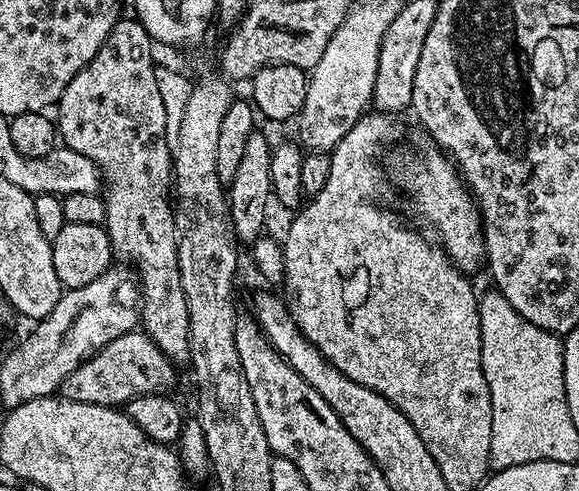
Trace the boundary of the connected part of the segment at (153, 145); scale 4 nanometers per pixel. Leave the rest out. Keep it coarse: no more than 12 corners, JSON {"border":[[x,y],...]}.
{"border":[[122,17],[55,103],[101,169],[144,333],[190,361],[155,43]]}

